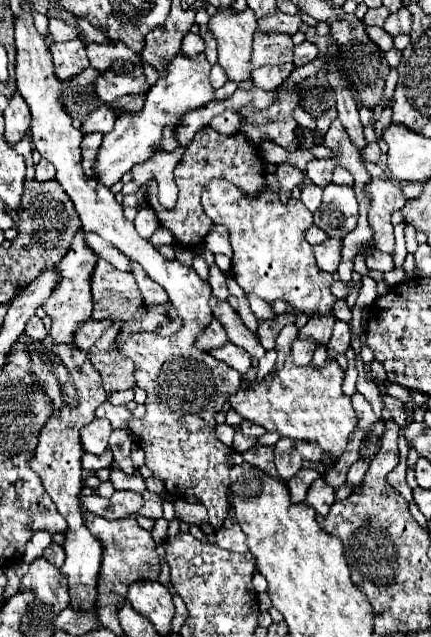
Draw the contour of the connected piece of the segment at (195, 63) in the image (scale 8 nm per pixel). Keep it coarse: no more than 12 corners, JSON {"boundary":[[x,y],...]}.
{"boundary":[[178,55],[104,135],[96,177],[112,187],[158,151],[162,131],[214,101],[204,55]]}

